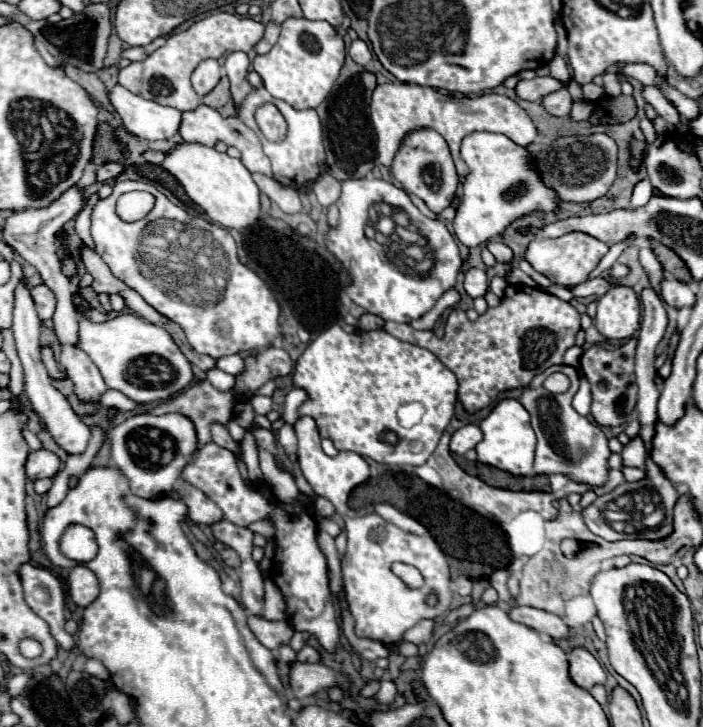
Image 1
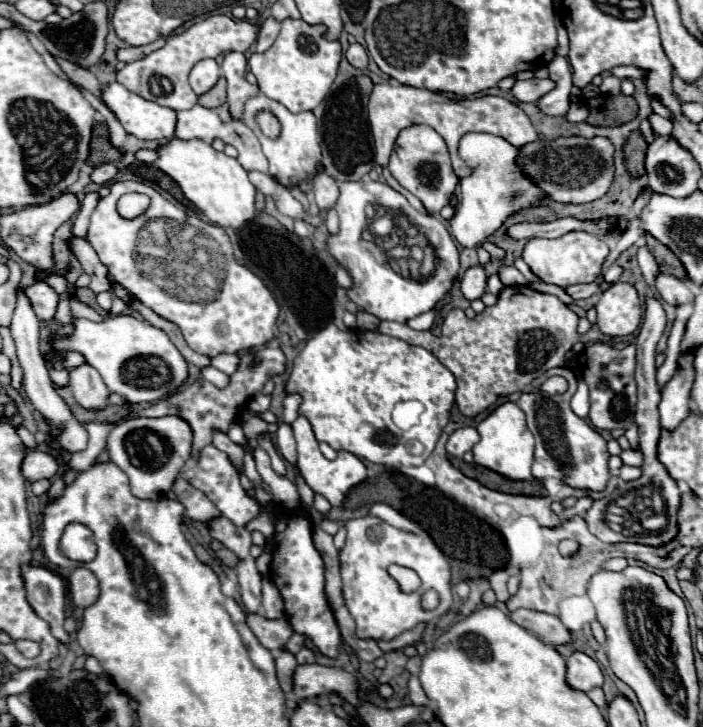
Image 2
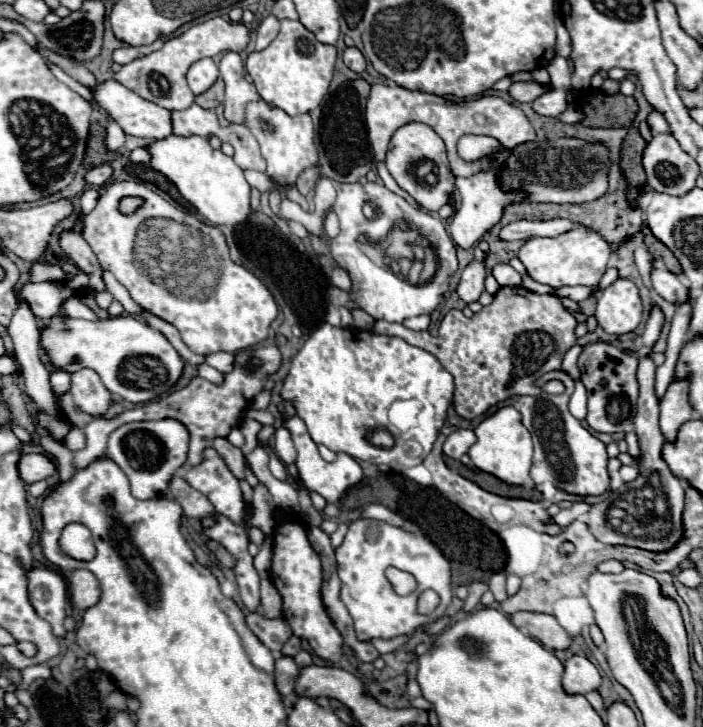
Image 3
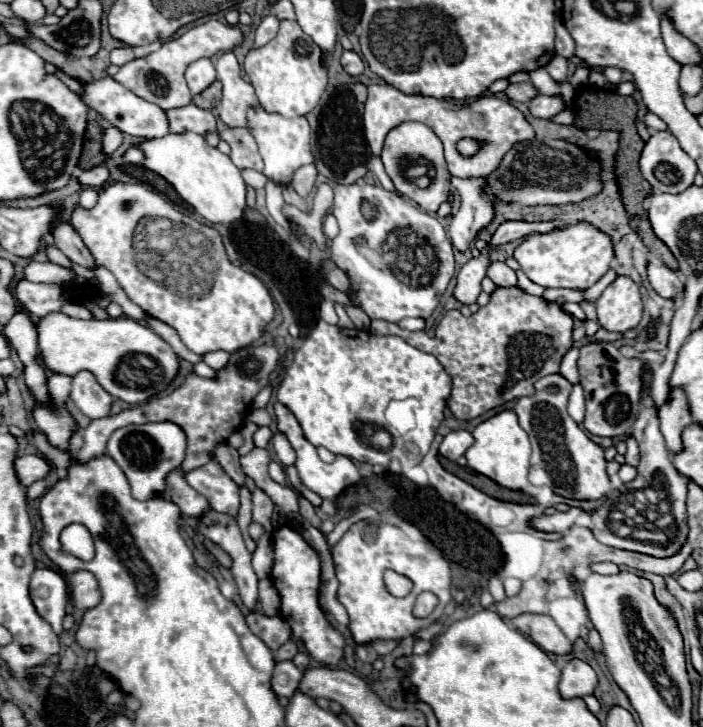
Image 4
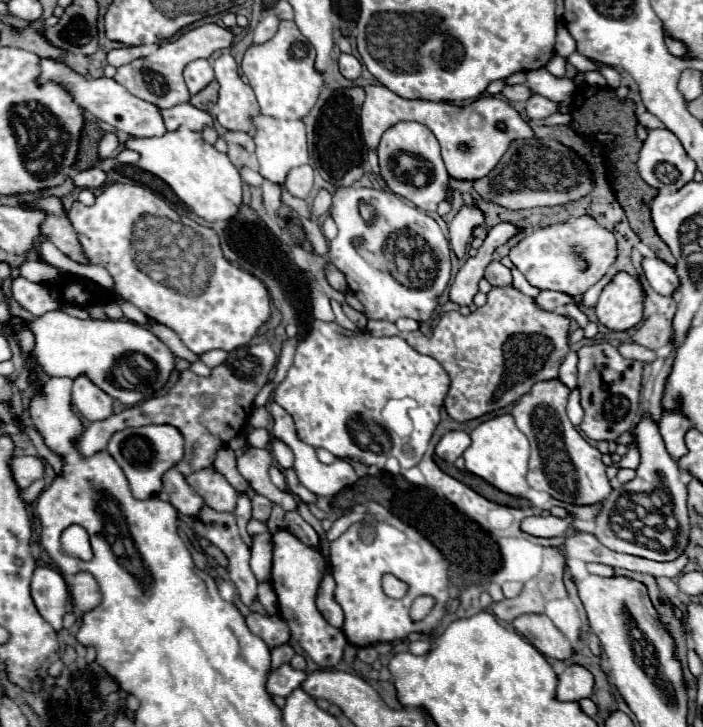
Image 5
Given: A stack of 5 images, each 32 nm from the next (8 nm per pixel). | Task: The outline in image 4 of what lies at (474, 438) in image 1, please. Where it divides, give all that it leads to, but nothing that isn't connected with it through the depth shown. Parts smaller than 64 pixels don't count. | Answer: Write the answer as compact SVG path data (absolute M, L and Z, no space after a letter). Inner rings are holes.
M454 430L454 432L444 436L444 440L442 440L440 448L438 448L438 454L452 460L452 462L456 462L472 446L472 442L474 442L474 438L472 438L470 432Z

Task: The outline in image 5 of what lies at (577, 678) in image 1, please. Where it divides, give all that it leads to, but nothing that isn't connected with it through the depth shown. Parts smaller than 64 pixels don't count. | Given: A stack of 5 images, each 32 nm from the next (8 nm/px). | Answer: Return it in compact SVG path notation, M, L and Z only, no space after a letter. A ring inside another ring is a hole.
M568 666L562 676L558 678L558 688L556 688L556 700L560 702L578 702L582 698L588 698L592 694L594 678L590 670L584 666Z

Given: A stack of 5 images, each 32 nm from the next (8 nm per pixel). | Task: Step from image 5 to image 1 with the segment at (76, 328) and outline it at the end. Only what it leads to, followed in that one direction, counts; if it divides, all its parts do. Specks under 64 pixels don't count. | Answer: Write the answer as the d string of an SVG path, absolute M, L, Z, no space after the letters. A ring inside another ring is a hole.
M118 314L102 324L80 318L76 348L88 354L108 388L122 392L138 404L168 400L192 382L190 362L172 342L170 334L136 314Z

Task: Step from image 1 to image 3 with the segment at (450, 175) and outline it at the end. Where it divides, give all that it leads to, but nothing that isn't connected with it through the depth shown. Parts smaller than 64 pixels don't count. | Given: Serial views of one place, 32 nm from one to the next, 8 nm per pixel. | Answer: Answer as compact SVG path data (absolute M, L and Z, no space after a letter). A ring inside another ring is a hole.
M408 122L400 126L400 130L396 130L396 134L390 138L384 164L396 184L408 192L424 210L438 212L440 206L450 200L450 194L454 190L454 174L448 168L442 138L430 126L420 122Z

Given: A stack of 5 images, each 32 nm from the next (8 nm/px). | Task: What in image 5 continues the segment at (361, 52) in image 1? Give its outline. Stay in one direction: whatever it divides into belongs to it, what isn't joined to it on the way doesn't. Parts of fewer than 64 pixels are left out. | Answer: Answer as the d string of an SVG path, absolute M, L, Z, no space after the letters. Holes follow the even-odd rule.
M342 54L338 58L338 66L340 66L340 74L346 78L346 80L356 80L362 72L362 64L358 58L350 56L350 54Z

